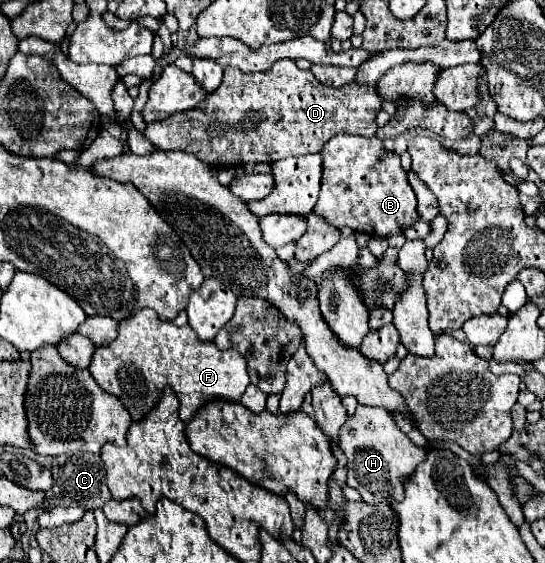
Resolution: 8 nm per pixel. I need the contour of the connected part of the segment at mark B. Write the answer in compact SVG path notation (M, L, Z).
M335 135L321 151L323 179L315 213L335 227L351 227L359 233L389 237L399 233L403 225L419 219L417 197L407 181L407 173L399 163L399 155L387 151L377 137Z

